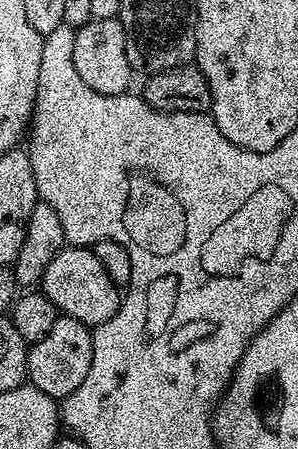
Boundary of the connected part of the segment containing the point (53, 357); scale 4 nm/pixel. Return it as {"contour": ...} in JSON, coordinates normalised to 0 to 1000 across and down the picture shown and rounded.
{"contour":[[[198,702],[188,719],[174,719],[174,737],[148,755],[111,762],[87,791],[87,837],[97,855],[121,860],[148,880],[185,889],[215,889],[282,853],[282,835],[295,835],[295,817],[309,817],[305,726],[268,719],[255,710]]]}

